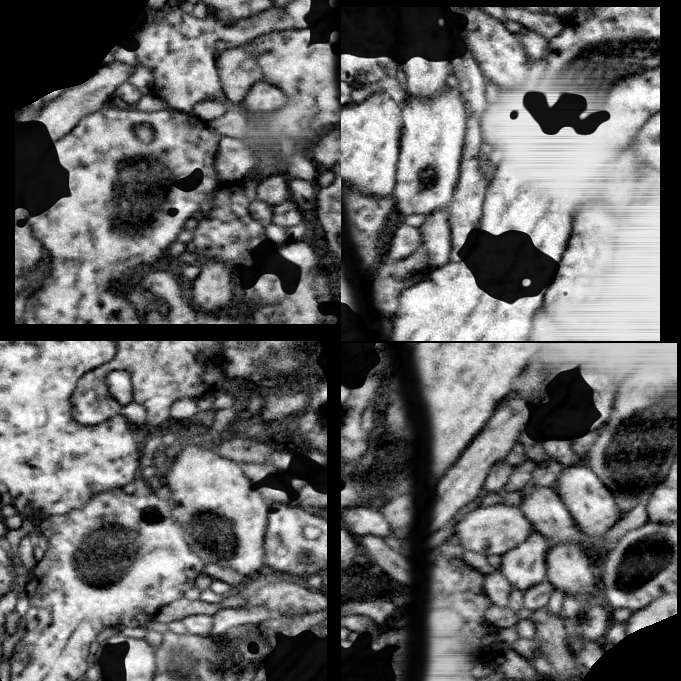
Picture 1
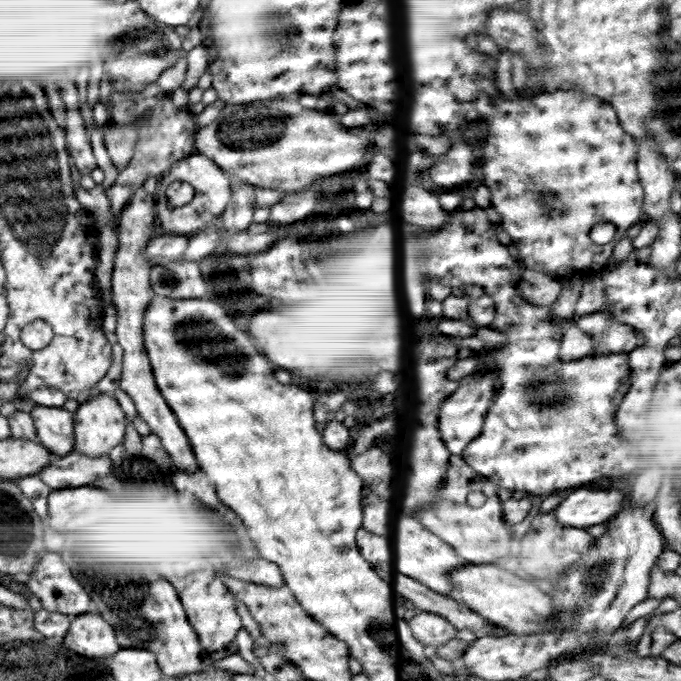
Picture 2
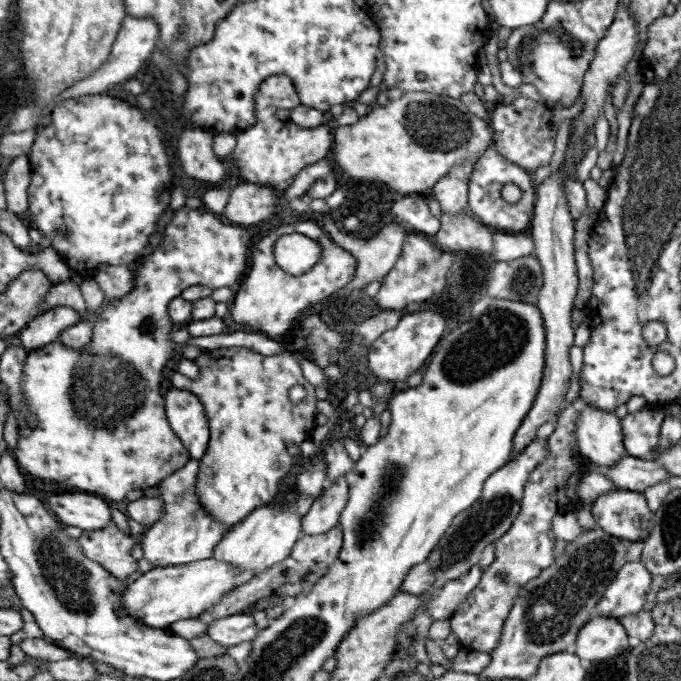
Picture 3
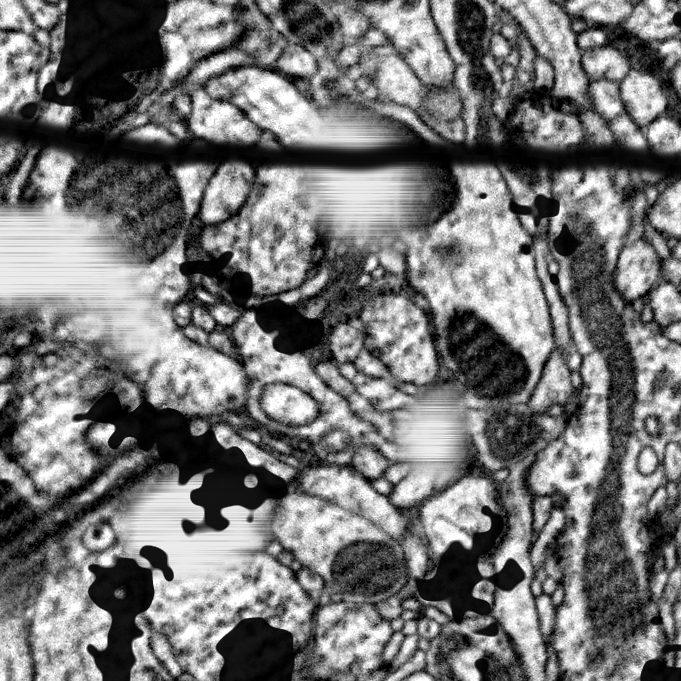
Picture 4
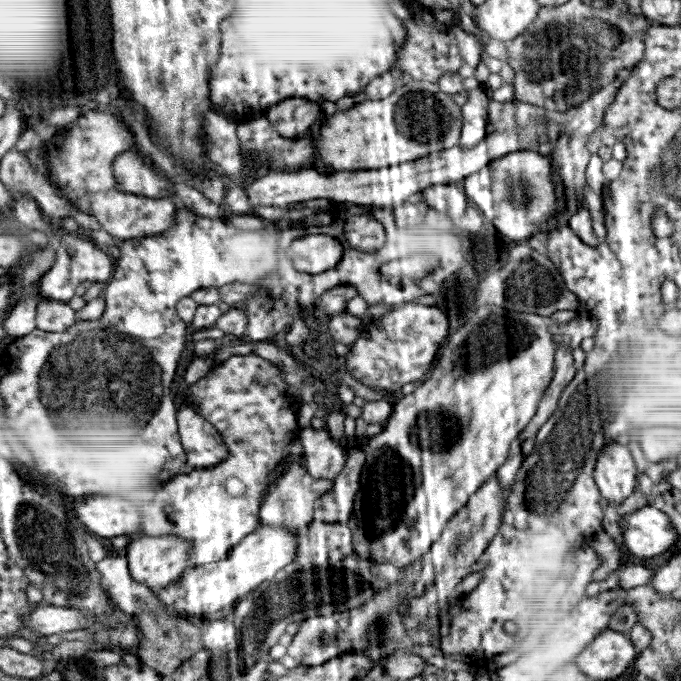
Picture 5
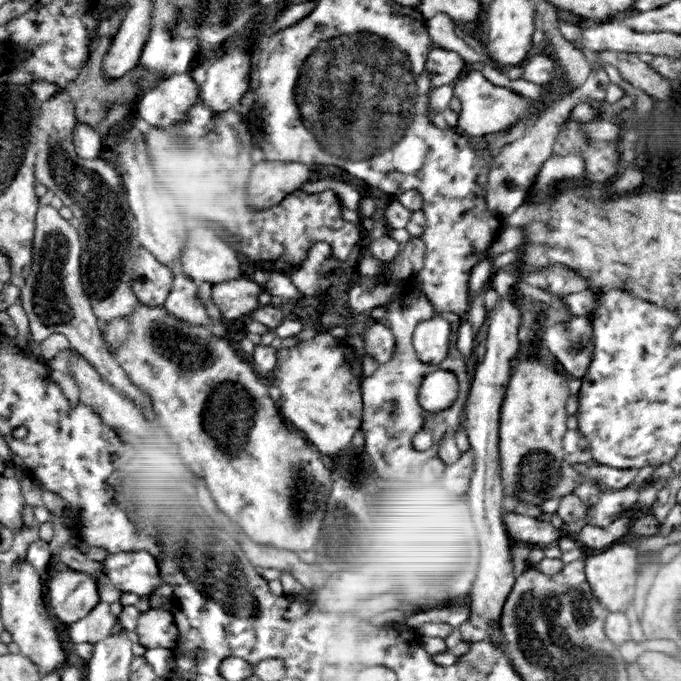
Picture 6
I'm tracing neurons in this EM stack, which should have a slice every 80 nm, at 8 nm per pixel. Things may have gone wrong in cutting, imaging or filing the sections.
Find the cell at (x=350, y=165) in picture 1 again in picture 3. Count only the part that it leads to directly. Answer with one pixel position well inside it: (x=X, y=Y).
(x=187, y=534)

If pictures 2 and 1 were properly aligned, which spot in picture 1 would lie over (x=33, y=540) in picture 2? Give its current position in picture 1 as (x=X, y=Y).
(x=648, y=528)

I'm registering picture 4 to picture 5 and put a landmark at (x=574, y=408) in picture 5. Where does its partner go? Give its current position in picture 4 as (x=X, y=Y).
(x=584, y=316)

